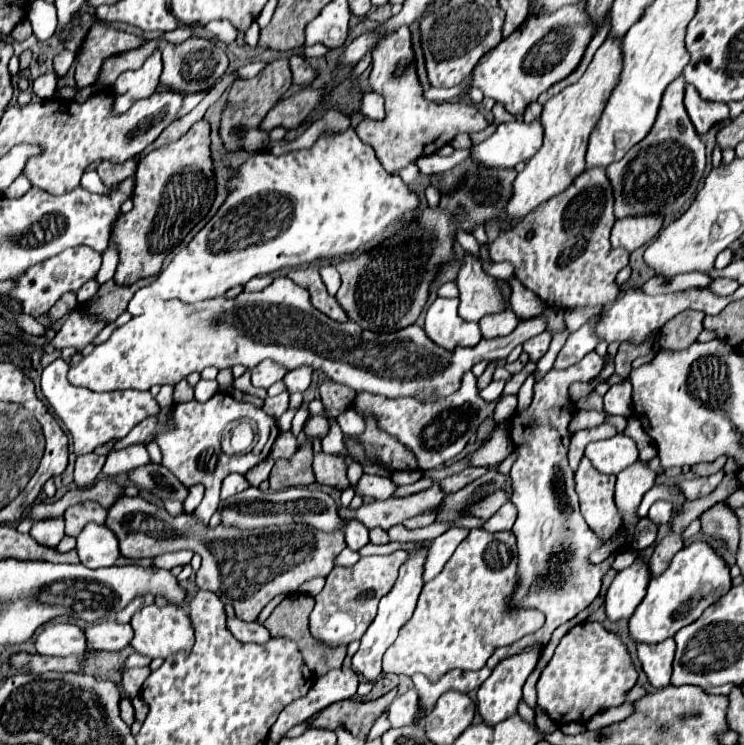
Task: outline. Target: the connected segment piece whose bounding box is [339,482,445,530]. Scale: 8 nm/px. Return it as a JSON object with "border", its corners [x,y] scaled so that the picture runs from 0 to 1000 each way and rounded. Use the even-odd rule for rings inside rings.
{"border":[[[585,647],[579,655],[560,660],[547,668],[520,668],[520,671],[501,671],[491,674],[483,685],[458,682],[456,687],[461,695],[483,695],[483,701],[491,701],[493,709],[512,706],[515,711],[523,711],[531,703],[539,703],[542,698],[577,687],[579,682],[590,679],[595,671],[595,658],[590,647]]]}

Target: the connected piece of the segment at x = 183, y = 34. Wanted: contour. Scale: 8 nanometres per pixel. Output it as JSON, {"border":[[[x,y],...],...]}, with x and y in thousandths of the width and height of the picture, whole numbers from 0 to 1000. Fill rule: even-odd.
{"border":[[[241,35],[241,38],[235,38],[235,40],[230,40],[230,43],[222,43],[222,46],[219,46],[219,51],[222,51],[224,56],[230,56],[230,59],[249,56],[254,48],[257,48],[257,43],[254,43],[251,38],[246,38],[246,35]]]}

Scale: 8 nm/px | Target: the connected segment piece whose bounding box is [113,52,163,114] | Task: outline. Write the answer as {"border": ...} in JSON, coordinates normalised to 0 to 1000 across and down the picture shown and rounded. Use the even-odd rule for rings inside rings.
{"border":[[[208,70],[195,81],[195,86],[184,94],[171,94],[165,97],[157,110],[152,113],[152,121],[163,129],[155,134],[155,150],[165,153],[176,142],[176,137],[195,132],[198,126],[206,126],[208,118],[214,115],[214,102],[219,94],[219,81],[216,72]]]}

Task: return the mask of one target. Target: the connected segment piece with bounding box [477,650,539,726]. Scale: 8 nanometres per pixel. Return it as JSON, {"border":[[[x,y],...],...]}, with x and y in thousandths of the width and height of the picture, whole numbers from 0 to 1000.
{"border":[[[708,872],[708,875],[681,881],[665,894],[660,907],[644,921],[641,948],[644,948],[647,964],[655,974],[665,974],[665,972],[681,966],[687,958],[695,958],[695,948],[700,942],[700,923],[703,923],[708,907],[716,902],[722,886],[724,886],[724,872]]]}

